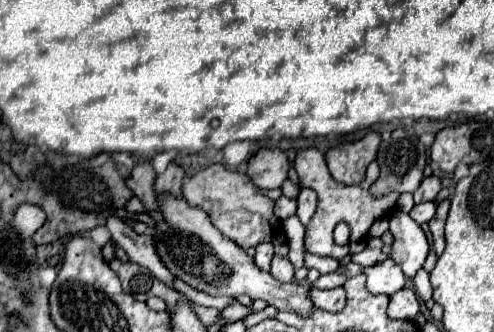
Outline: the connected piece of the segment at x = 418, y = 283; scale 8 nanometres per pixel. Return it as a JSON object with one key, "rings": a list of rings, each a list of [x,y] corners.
{"rings":[[[419,270],[415,276],[413,276],[413,286],[415,286],[415,292],[417,296],[427,302],[431,298],[431,284],[429,284],[429,274],[425,270]]]}

